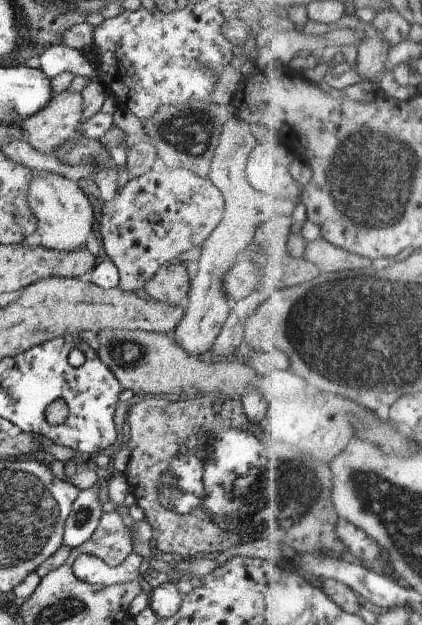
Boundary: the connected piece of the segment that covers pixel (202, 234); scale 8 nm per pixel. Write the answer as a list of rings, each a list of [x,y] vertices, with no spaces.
[[[155,167],[146,174],[131,176],[129,182],[115,193],[108,202],[104,201],[100,210],[101,242],[118,268],[119,288],[130,294],[144,289],[144,284],[148,284],[148,280],[152,280],[164,264],[177,262],[183,252],[196,246],[202,247],[223,219],[225,202],[222,192],[208,177],[202,178],[186,168]]]

